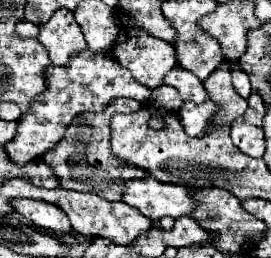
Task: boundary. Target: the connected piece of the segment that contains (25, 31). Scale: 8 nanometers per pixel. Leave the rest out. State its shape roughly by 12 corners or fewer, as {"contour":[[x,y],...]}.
{"contour":[[22,20],[16,33],[23,38],[35,38],[37,25]]}

